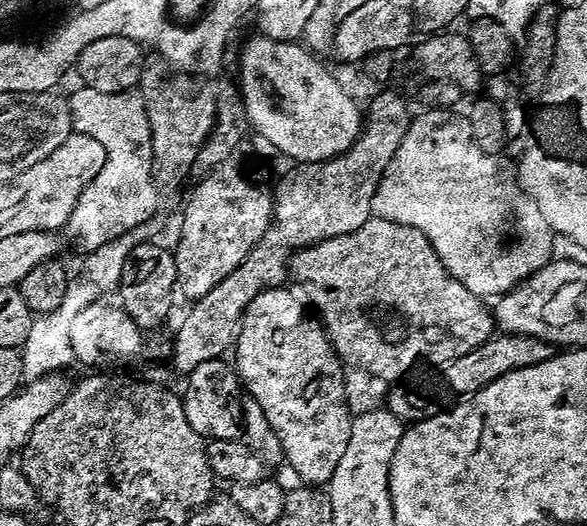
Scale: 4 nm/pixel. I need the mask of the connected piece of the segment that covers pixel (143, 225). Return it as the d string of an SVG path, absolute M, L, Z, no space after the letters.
M152 214L146 222L138 222L134 230L106 242L106 246L98 246L87 253L84 260L84 273L80 281L69 283L62 304L52 313L37 315L30 326L30 334L26 334L22 345L24 373L29 381L36 380L48 373L63 373L76 360L74 346L71 345L71 331L74 320L87 307L97 303L107 292L115 293L120 287L120 279L128 263L128 256L141 246L155 241L164 228L164 220Z

